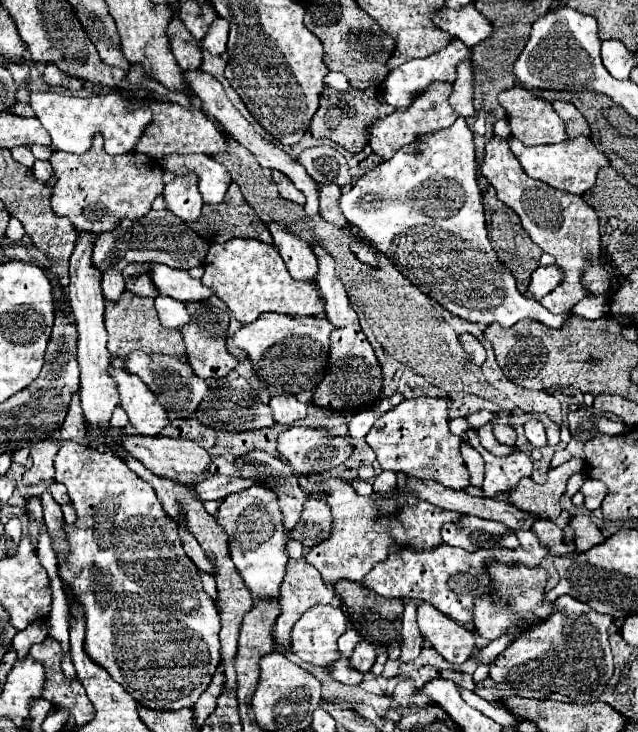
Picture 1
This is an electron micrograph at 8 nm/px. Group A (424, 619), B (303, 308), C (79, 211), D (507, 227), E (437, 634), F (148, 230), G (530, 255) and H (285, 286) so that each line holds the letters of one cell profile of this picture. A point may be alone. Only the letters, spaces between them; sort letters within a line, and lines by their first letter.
A E
B H
C
D G
F

